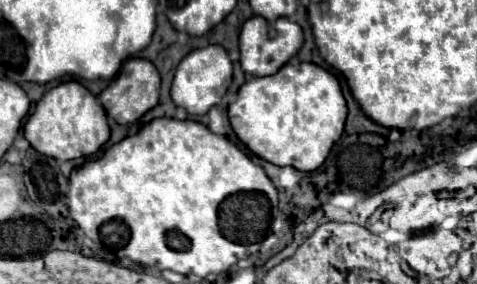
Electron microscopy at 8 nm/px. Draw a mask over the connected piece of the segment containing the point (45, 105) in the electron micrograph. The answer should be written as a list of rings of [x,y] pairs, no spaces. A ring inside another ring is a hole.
[[[76,80],[58,84],[48,90],[36,104],[34,114],[24,124],[24,136],[44,156],[56,160],[74,160],[80,156],[96,154],[110,138],[110,128],[104,108],[98,100]]]

